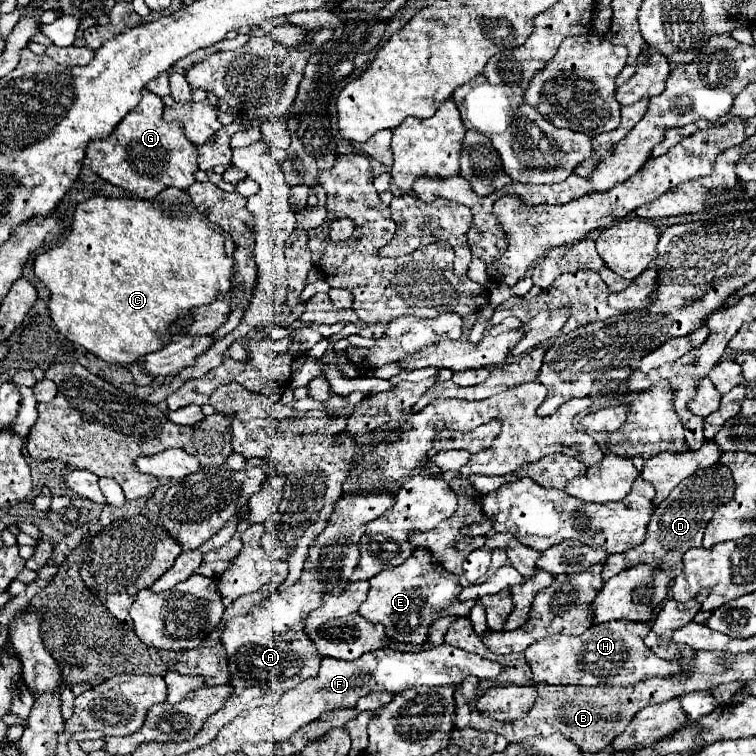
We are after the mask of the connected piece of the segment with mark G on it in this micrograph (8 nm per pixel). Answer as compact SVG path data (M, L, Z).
M143 89L143 97L123 121L103 141L89 141L87 159L91 169L105 181L119 185L141 199L155 199L169 187L189 189L195 183L199 151L193 141L185 137L179 121L167 123L163 119L163 101L159 95Z

